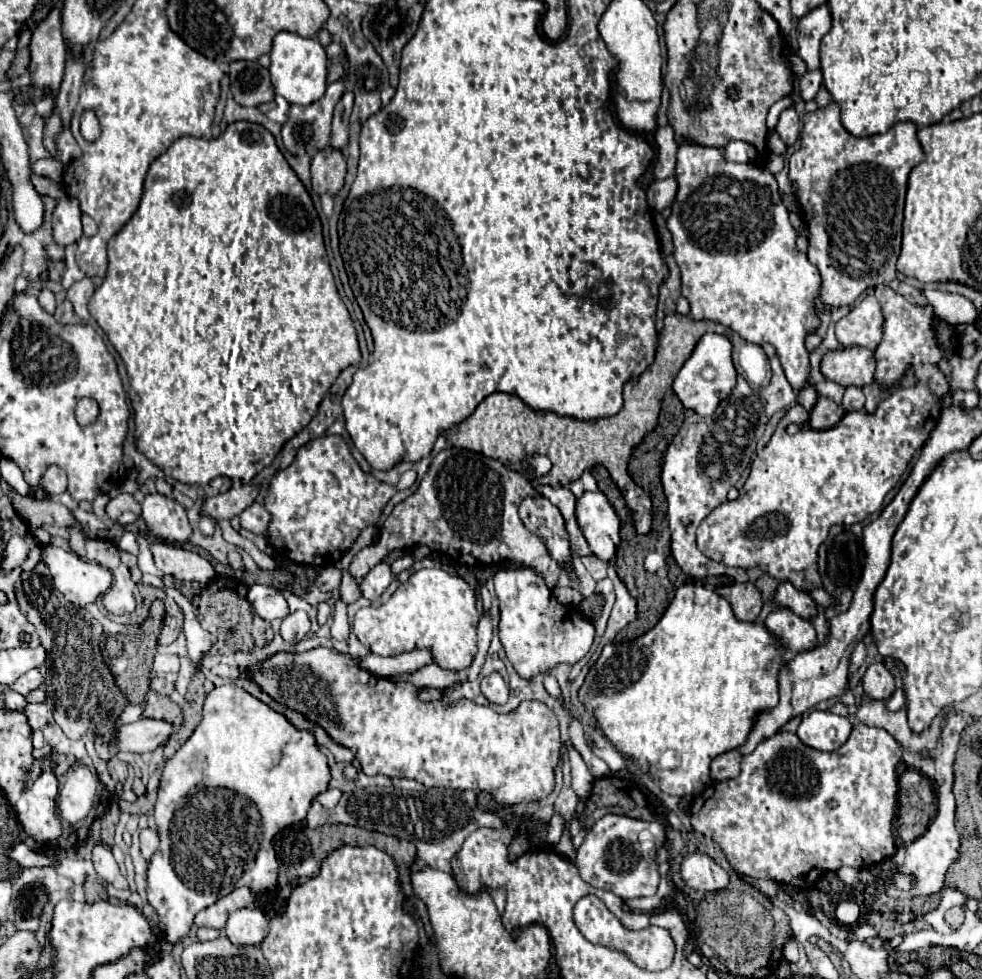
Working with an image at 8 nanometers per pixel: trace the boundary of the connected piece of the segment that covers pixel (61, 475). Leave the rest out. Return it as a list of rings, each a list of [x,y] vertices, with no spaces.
[[[49,466],[41,478],[41,490],[49,496],[59,496],[67,490],[67,474],[59,466]]]

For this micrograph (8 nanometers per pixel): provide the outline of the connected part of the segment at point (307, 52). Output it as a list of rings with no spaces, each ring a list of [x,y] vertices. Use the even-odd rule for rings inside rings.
[[[279,32],[271,50],[271,82],[275,94],[283,96],[289,104],[311,104],[325,94],[327,88],[327,56],[317,38],[301,38],[291,32]]]

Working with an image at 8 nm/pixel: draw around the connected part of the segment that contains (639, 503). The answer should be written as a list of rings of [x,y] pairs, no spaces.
[[[669,314],[665,318],[665,326],[659,334],[659,346],[657,346],[653,364],[641,376],[637,376],[625,384],[623,408],[619,410],[619,414],[615,414],[611,418],[583,422],[583,420],[575,420],[575,418],[557,416],[553,412],[533,410],[515,394],[493,392],[475,408],[475,412],[467,420],[463,420],[459,426],[455,426],[455,430],[449,432],[447,440],[451,446],[467,448],[473,452],[481,452],[489,458],[495,458],[511,470],[521,470],[521,460],[527,454],[547,456],[553,462],[553,468],[539,482],[549,484],[553,488],[567,486],[569,482],[577,480],[583,474],[583,470],[589,470],[595,464],[603,464],[609,470],[613,482],[619,486],[627,506],[633,512],[635,530],[639,534],[647,534],[652,526],[652,502],[649,500],[649,496],[643,492],[643,488],[639,488],[631,480],[631,476],[627,472],[627,464],[629,464],[633,448],[643,440],[645,434],[649,434],[655,428],[665,392],[671,388],[679,368],[691,356],[695,344],[699,342],[699,338],[705,332],[725,334],[727,338],[731,338],[735,350],[739,350],[743,346],[741,338],[723,324],[707,322],[707,320],[695,322],[691,316]]]

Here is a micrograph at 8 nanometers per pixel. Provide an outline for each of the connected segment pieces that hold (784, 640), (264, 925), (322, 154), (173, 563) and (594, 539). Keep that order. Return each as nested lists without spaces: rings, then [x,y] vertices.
[[[787,608],[773,610],[767,616],[765,626],[769,628],[771,634],[775,634],[781,640],[781,646],[785,646],[793,652],[811,650],[817,646],[817,632],[815,632],[813,624],[809,620],[803,620],[795,614],[791,614],[791,610],[787,610]]]
[[[241,908],[229,916],[225,934],[237,946],[257,946],[269,934],[267,916],[259,908]]]
[[[331,146],[317,150],[311,158],[311,178],[313,178],[313,188],[319,194],[325,194],[325,192],[337,194],[345,178],[343,152]]]
[[[153,542],[151,550],[153,550],[157,568],[163,570],[165,574],[175,576],[179,582],[195,580],[195,582],[207,584],[215,576],[213,566],[205,558],[201,558],[197,552],[189,552],[177,546],[157,544],[157,542]]]
[[[585,492],[577,500],[577,522],[599,560],[615,558],[621,523],[603,492]]]

